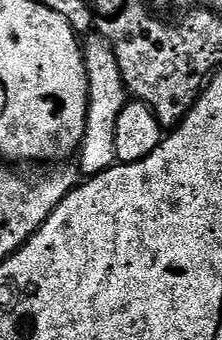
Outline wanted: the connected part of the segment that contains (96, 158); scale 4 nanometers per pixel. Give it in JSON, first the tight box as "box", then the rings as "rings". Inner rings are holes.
{"box":[78,42,130,177],"rings":[[[95,42],[83,48],[84,64],[88,74],[88,112],[84,139],[80,142],[78,152],[78,166],[81,176],[84,177],[97,175],[116,166],[118,160],[114,149],[114,125],[118,121],[118,113],[122,113],[125,103],[130,99],[128,92],[124,90],[122,73],[115,53],[107,43]]]}

